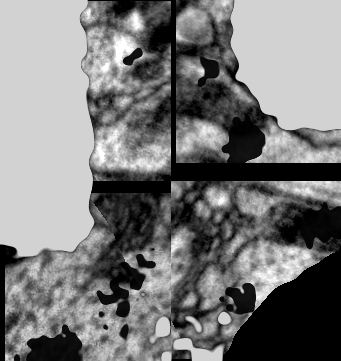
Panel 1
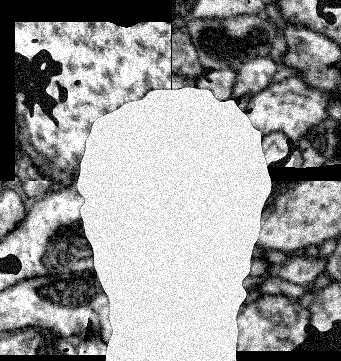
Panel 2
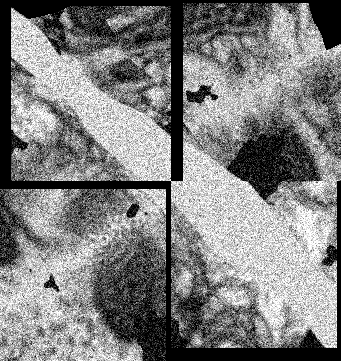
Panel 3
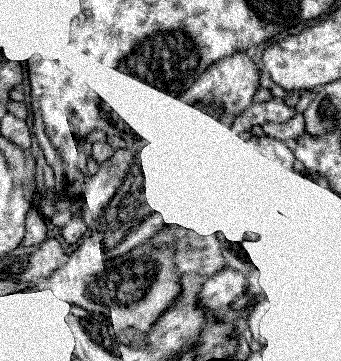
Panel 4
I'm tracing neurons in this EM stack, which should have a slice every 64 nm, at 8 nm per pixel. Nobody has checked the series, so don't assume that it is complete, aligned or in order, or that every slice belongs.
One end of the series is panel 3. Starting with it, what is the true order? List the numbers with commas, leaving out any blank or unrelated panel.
3, 4, 2, 1

